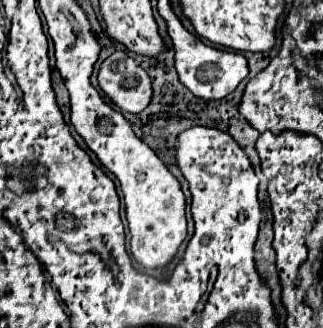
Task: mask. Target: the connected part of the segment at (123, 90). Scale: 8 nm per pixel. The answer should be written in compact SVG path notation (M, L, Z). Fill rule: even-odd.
M114 51L98 71L100 89L122 111L140 113L152 99L148 73L124 51Z

